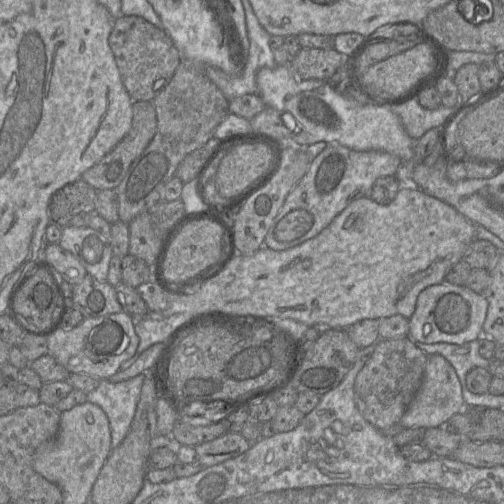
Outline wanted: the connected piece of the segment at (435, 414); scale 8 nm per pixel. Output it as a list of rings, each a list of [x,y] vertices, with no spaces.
[[[429,355],[423,380],[399,424],[403,428],[438,428],[465,408],[461,384],[453,366],[441,355]]]

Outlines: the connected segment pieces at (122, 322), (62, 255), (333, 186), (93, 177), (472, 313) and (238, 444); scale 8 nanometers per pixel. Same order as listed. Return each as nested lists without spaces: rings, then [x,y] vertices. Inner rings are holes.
[[[127,312],[85,318],[76,327],[59,328],[47,337],[48,354],[71,374],[87,374],[109,379],[119,371],[123,362],[134,356],[139,337],[135,332],[136,320]]]
[[[58,243],[46,244],[42,258],[38,259],[45,260],[71,285],[81,283],[88,274],[81,262]]]
[[[338,142],[327,143],[287,195],[266,234],[263,246],[275,251],[286,250],[317,236],[353,200],[370,196],[378,178],[395,176],[401,162],[399,157],[385,151],[356,151]]]
[[[152,101],[133,102],[132,126],[128,134],[98,163],[85,171],[81,179],[95,190],[115,189],[122,182],[132,162],[145,150],[157,128],[156,111]]]
[[[447,282],[431,285],[422,290],[417,298],[416,309],[409,319],[409,334],[419,342],[464,344],[483,335],[483,324],[488,301],[483,294],[466,286]]]
[[[227,432],[224,435],[194,446],[198,463],[210,467],[237,457],[249,449],[251,442],[240,433]]]

